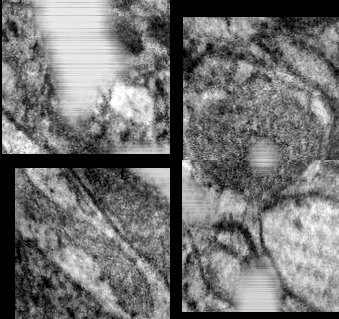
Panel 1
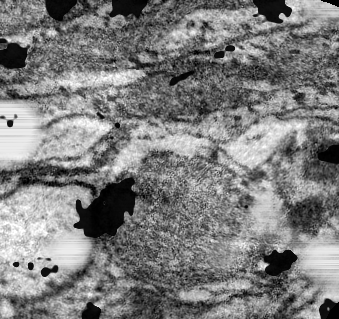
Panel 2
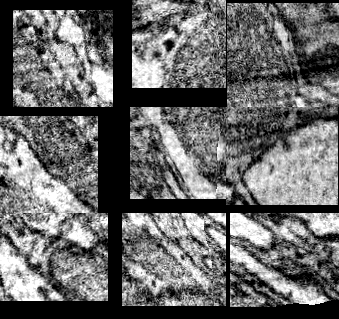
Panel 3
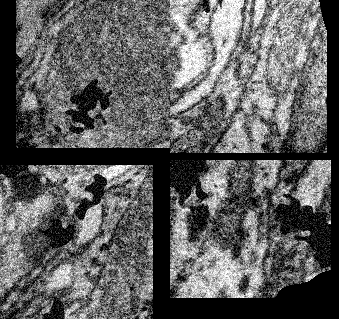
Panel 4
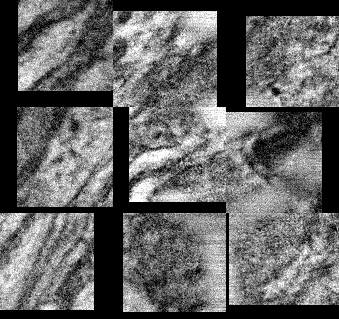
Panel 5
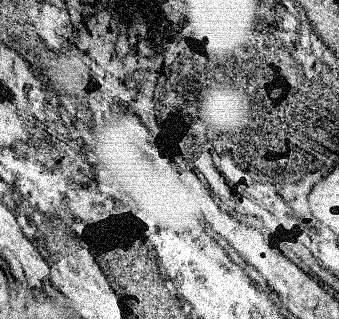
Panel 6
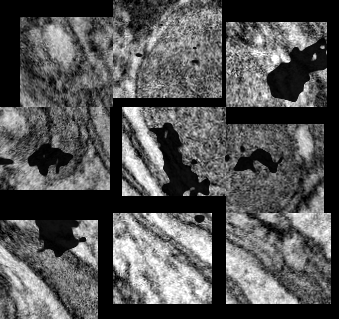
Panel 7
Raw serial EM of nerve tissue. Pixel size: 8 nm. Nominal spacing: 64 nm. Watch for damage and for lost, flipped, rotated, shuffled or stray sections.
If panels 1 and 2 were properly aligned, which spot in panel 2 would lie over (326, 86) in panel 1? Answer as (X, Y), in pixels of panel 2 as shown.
(212, 310)

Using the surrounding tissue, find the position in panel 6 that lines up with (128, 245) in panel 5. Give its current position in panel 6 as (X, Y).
(276, 184)

